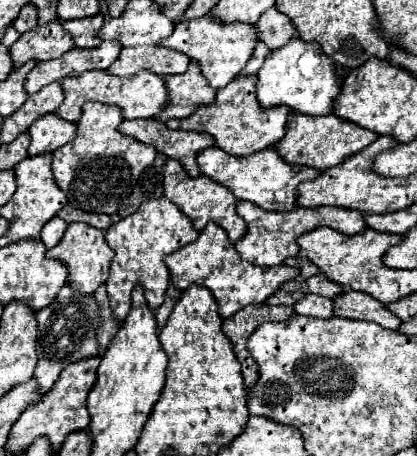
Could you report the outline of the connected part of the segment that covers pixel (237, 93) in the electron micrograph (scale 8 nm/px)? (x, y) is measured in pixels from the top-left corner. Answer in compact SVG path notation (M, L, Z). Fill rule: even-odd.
M250 75L250 77L236 77L224 89L216 91L214 103L202 105L190 117L172 119L166 125L172 129L204 131L204 133L212 135L214 145L220 147L222 151L236 155L236 157L248 157L252 153L258 153L260 149L272 147L272 143L278 143L282 139L288 113L290 113L288 107L262 109L256 99L256 77Z

